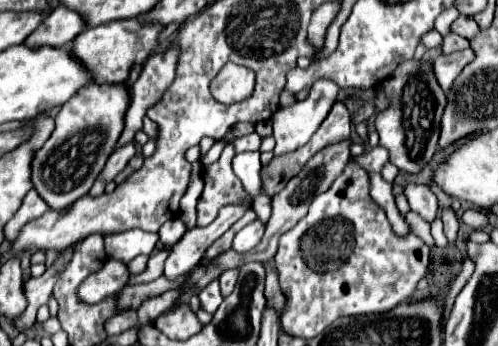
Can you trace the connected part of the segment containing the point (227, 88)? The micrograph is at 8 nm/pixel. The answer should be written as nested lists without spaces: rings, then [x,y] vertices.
[[[227,64],[211,82],[211,94],[219,102],[231,104],[231,102],[241,102],[243,98],[249,98],[253,86],[255,86],[255,72],[243,66]]]

